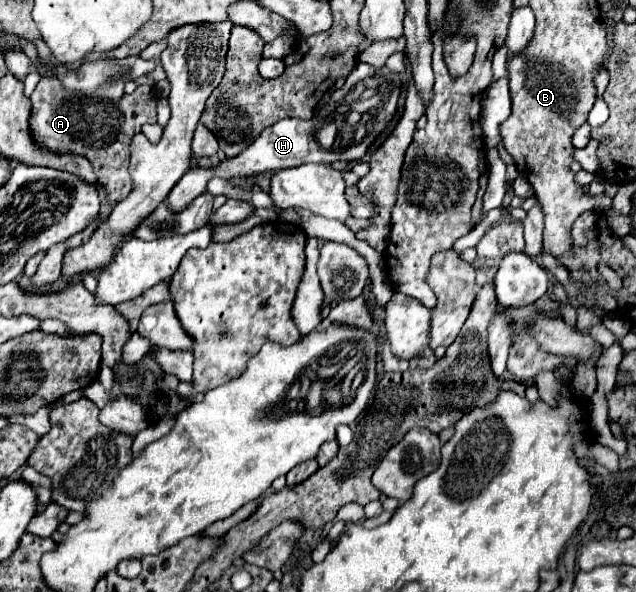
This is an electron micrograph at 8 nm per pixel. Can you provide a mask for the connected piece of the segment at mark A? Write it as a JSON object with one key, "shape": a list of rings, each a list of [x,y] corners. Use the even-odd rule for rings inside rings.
{"shape":[[[41,78],[35,92],[31,94],[33,102],[33,136],[37,144],[49,146],[53,152],[73,152],[91,160],[97,182],[105,188],[111,204],[125,198],[131,190],[131,176],[127,174],[129,164],[129,146],[135,134],[141,132],[143,124],[157,122],[157,96],[153,86],[139,84],[133,94],[125,94],[115,102],[95,102],[95,106],[85,106],[79,110],[77,94],[65,92],[57,78]]]}

